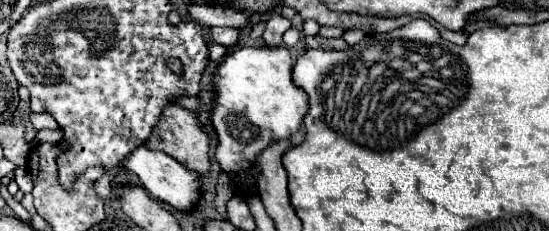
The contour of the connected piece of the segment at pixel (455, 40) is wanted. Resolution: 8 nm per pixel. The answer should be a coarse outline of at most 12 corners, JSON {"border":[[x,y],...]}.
{"border":[[438,22],[432,24],[440,36],[452,44],[464,44],[462,32],[448,32]]}

